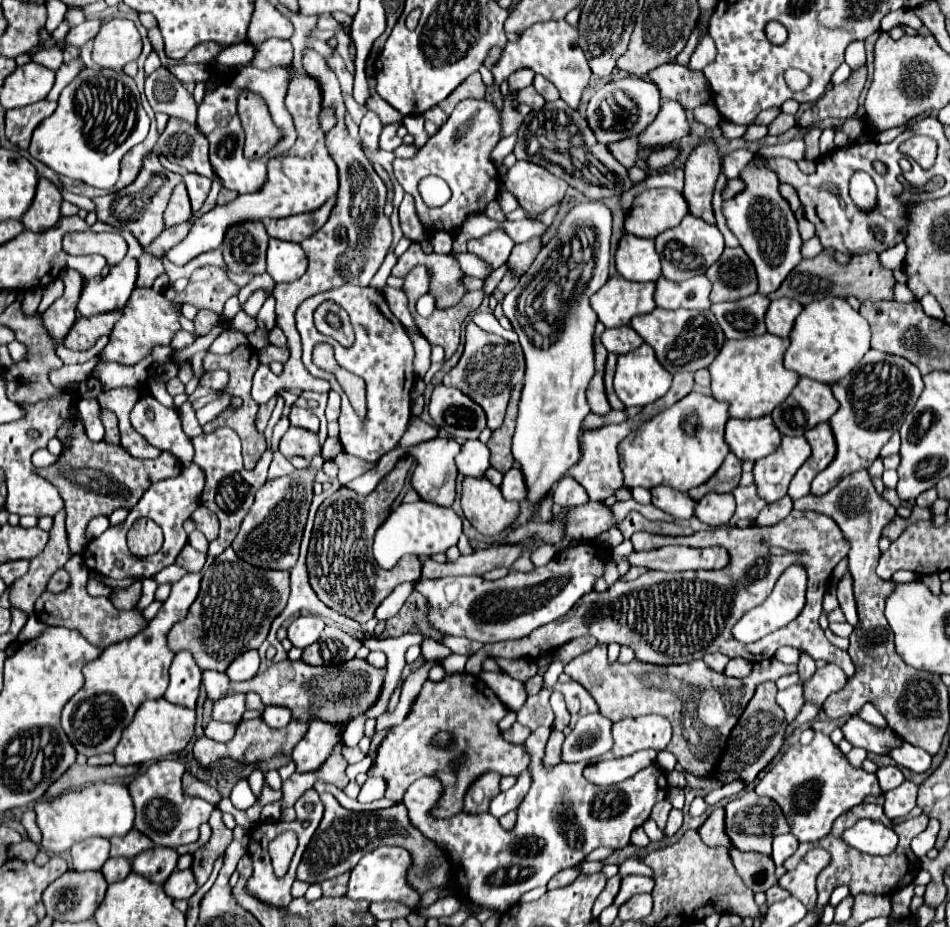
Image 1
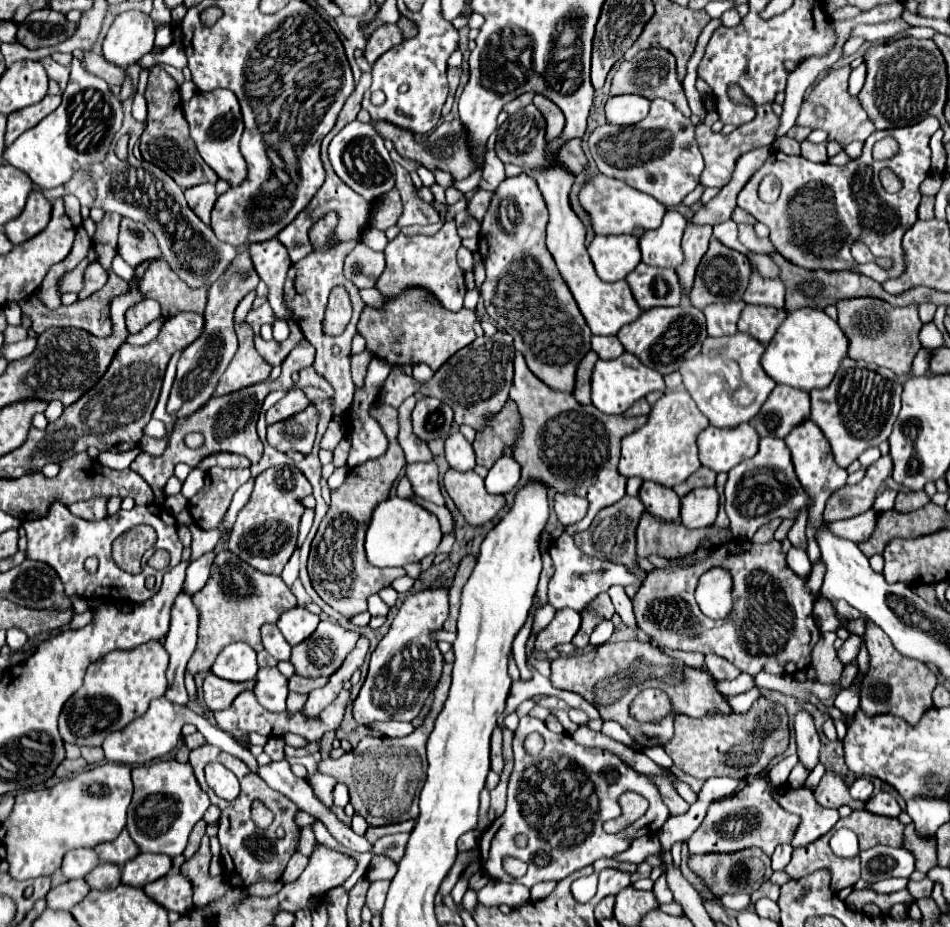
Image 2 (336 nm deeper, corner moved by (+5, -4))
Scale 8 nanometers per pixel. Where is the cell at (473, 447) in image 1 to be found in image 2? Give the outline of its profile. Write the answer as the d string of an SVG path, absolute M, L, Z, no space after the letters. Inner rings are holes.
M460 432L450 434L450 436L446 438L444 450L446 450L446 460L448 460L450 468L454 468L454 470L458 470L458 472L474 470L476 458L474 458L472 444L470 444Z

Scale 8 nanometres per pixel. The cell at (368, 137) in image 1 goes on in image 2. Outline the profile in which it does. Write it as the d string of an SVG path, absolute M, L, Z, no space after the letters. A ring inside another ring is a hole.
M354 120L344 126L332 138L328 146L328 158L336 176L366 200L376 200L378 196L394 188L394 162L384 148L382 136L374 130L372 124L362 124L360 120Z

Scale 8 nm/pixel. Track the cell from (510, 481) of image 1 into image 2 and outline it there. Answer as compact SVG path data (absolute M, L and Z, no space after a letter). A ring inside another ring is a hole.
M502 456L488 470L486 490L490 494L506 494L518 484L518 480L520 480L520 464L510 456Z

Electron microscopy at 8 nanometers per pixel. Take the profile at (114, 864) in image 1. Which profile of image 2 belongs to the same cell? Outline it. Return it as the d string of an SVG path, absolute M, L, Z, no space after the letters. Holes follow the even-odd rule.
M98 864L86 878L92 890L108 890L120 884L120 866L114 864Z

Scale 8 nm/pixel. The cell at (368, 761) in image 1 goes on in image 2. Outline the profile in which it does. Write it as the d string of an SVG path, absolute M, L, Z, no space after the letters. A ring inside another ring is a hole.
M336 784L332 794L334 794L334 806L344 808L348 804L348 788L346 788L346 784Z

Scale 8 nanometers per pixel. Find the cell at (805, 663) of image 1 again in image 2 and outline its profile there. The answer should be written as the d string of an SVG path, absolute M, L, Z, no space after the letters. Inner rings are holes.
M800 710L794 718L794 730L796 730L796 744L798 744L798 760L800 764L812 772L818 764L818 750L820 750L820 738L814 728L812 716L806 710Z

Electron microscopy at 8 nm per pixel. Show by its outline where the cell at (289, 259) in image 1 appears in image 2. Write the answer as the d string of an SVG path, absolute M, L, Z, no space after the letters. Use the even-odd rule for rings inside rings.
M278 238L266 240L266 244L250 244L250 258L260 280L264 280L270 288L268 302L276 318L288 320L290 310L286 308L286 302L284 302L284 280L290 268L290 258L286 248Z

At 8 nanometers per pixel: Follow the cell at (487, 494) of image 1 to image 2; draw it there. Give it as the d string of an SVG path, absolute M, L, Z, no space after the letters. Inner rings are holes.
M448 470L444 474L444 486L448 496L454 500L458 510L464 514L466 522L472 526L486 524L492 520L506 504L504 496L488 494L484 488L484 480L470 472Z

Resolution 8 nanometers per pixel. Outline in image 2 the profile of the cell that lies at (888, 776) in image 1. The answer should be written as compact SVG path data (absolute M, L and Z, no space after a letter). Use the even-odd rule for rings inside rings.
M860 776L860 778L856 778L856 782L850 786L850 796L866 802L866 800L872 796L872 790L874 790L872 782L870 782L868 778L862 778L862 776Z

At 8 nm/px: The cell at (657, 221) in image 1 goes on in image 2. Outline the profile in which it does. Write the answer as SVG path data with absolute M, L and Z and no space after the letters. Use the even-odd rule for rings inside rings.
M596 174L584 184L578 194L578 200L590 216L594 234L632 234L640 238L646 230L658 228L666 214L666 208L658 204L652 196L646 196L644 192L638 192L628 184L622 184L620 180L608 178L604 174Z

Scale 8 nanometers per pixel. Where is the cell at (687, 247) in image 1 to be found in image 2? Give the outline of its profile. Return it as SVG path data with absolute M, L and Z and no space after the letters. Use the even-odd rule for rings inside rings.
M668 210L660 228L644 232L640 236L642 262L650 266L676 268L682 262L680 240L684 230L686 230L686 218L676 210Z

